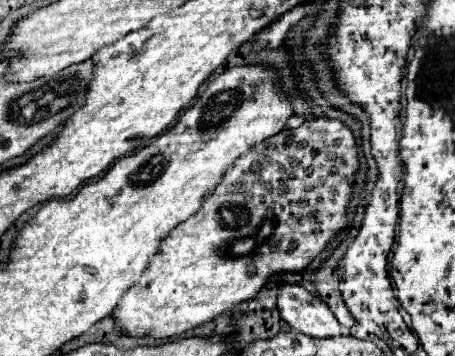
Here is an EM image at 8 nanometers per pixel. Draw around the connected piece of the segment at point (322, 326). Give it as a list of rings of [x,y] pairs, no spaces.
[[[284,284],[278,292],[280,316],[298,332],[312,338],[340,336],[340,324],[328,304],[296,284]]]

